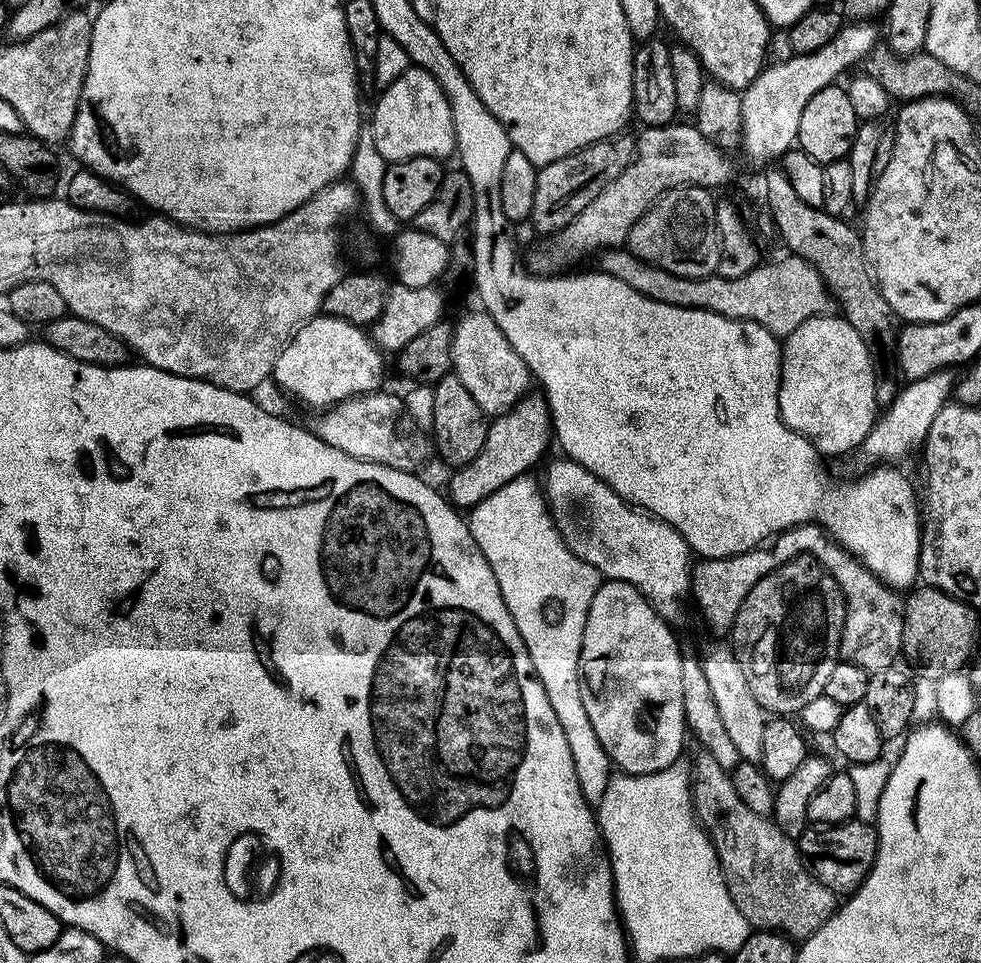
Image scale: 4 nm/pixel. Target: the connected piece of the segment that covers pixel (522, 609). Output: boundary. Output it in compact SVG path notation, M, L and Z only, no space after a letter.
M523 475L506 482L506 486L494 490L471 509L468 529L486 562L490 562L494 578L498 578L504 601L534 662L534 670L558 714L558 722L562 722L566 742L570 742L574 754L580 788L590 802L599 802L608 785L610 761L588 713L590 704L582 687L580 651L586 614L602 577L593 564L576 555L566 536L552 525L548 504L539 486L528 479L532 478Z

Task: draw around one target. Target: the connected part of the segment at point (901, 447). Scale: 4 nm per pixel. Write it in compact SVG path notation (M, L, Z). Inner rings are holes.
M951 369L931 372L926 378L911 381L900 392L893 395L893 400L878 415L870 434L863 440L860 452L866 456L870 466L877 464L894 464L919 445L927 441L930 426L937 417L937 410L949 401L948 393L955 391L956 384L950 378L955 374Z

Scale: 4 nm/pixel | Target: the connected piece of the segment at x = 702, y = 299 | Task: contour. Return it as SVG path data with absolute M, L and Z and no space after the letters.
M608 250L600 258L599 267L603 271L652 300L661 300L679 308L697 308L722 314L731 320L752 320L777 338L789 336L798 330L798 326L802 326L802 322L829 311L828 288L822 282L818 270L814 270L810 262L791 254L784 254L781 260L773 264L757 263L756 267L738 278L719 274L686 278L670 274L658 266L647 264L645 260L639 260L628 250Z

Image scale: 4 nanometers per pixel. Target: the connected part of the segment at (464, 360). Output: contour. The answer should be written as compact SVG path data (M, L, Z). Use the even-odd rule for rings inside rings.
M483 310L468 312L452 328L451 371L470 390L474 402L489 417L508 412L529 391L530 373L523 358L510 346L506 334L494 322L494 318Z

